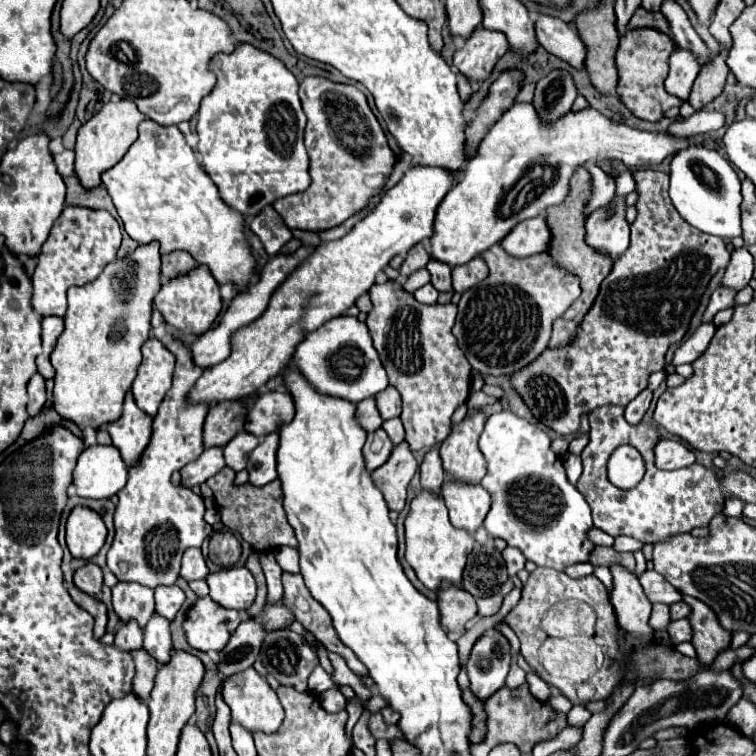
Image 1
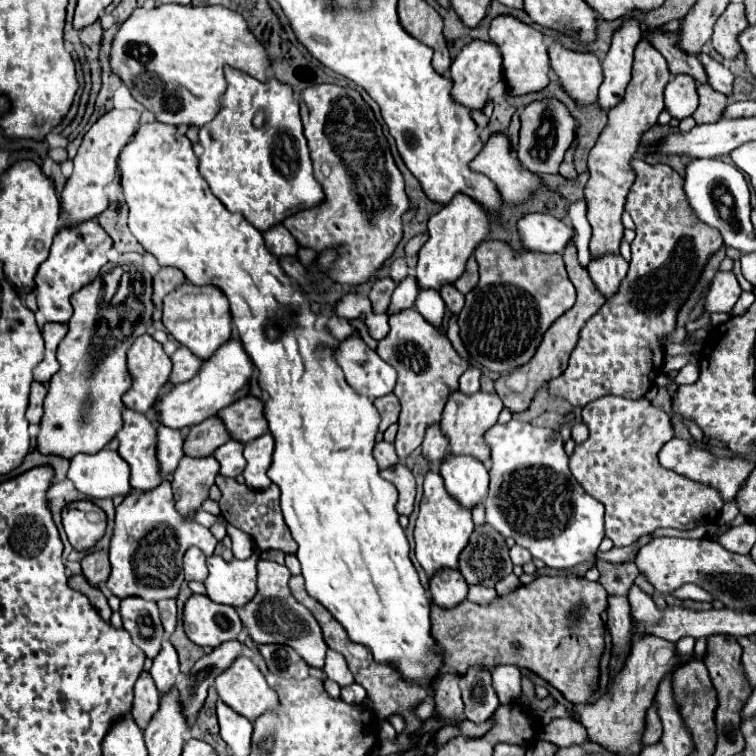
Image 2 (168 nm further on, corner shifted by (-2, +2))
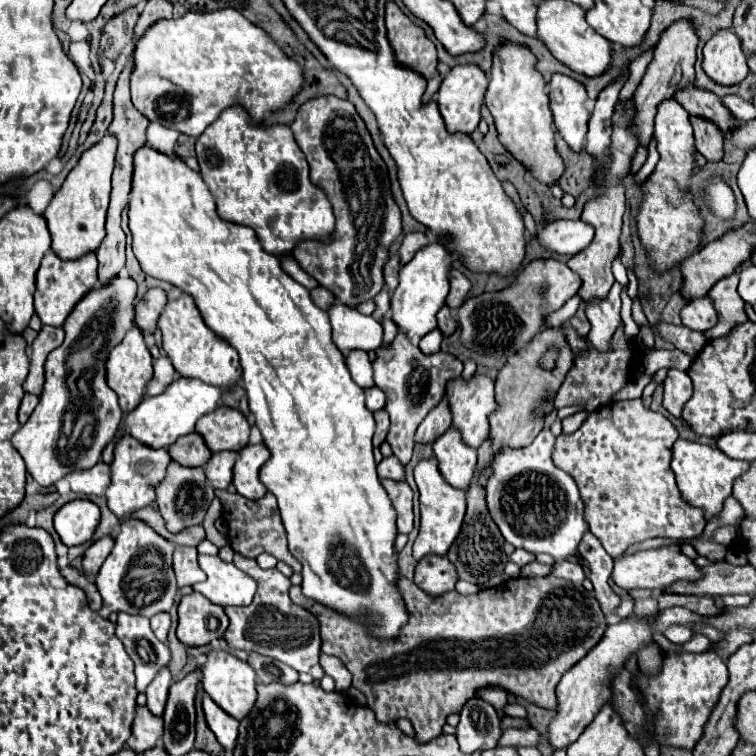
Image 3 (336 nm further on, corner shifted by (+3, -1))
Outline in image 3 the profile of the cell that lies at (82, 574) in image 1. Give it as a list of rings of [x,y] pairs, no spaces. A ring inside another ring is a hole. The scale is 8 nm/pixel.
[[[103,536],[99,540],[95,540],[89,550],[83,556],[83,570],[87,576],[95,576],[103,564],[103,560],[109,556],[109,552],[113,550],[113,538],[111,536]]]

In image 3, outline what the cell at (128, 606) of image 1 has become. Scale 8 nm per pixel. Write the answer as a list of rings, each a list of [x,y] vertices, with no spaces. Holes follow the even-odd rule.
[[[125,612],[117,618],[117,636],[127,654],[135,662],[137,692],[145,692],[161,668],[169,666],[171,652],[167,644],[159,642],[145,616],[129,616]]]

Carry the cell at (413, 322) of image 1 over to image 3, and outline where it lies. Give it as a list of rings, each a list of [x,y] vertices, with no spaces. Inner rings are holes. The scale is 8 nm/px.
[[[397,334],[397,338],[389,348],[377,350],[377,360],[373,362],[373,370],[375,370],[375,386],[381,388],[387,396],[385,412],[391,418],[391,430],[387,434],[387,442],[393,454],[401,460],[401,464],[407,466],[413,454],[417,426],[445,396],[447,380],[453,380],[463,372],[463,362],[445,352],[423,354],[403,334]]]

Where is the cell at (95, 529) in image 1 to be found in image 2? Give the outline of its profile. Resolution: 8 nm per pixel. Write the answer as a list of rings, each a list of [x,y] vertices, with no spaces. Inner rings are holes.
[[[72,501],[62,511],[64,531],[76,551],[92,549],[106,533],[106,513],[92,501]]]

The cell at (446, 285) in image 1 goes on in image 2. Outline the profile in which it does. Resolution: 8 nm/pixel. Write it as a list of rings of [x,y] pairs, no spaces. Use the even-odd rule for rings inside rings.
[[[444,285],[444,289],[440,289],[440,295],[452,313],[460,313],[464,305],[464,295],[454,285]]]

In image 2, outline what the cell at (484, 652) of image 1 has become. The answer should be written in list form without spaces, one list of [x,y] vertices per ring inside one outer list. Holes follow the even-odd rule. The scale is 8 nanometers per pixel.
[[[474,665],[468,669],[468,673],[462,677],[462,699],[464,699],[464,713],[466,719],[474,723],[488,721],[496,707],[500,705],[498,695],[492,685],[492,669],[484,669]]]

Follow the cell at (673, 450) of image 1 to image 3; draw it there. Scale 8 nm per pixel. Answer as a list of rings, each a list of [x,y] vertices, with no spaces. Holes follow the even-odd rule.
[[[677,440],[675,446],[673,446],[671,468],[675,472],[679,492],[685,496],[687,504],[691,504],[695,508],[701,508],[703,514],[705,514],[705,520],[709,522],[709,520],[713,520],[715,516],[721,514],[723,502],[731,494],[735,478],[739,478],[743,472],[747,472],[749,462],[733,460],[733,458],[725,456],[723,452],[719,452],[717,448],[711,448],[711,446],[705,446],[705,444],[699,444],[699,442]]]

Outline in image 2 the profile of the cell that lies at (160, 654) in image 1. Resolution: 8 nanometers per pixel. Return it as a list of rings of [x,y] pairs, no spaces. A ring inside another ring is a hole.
[[[164,641],[158,657],[154,659],[152,667],[150,667],[150,675],[158,687],[160,693],[166,693],[178,677],[180,669],[178,669],[178,653],[174,649],[174,645],[170,641]]]

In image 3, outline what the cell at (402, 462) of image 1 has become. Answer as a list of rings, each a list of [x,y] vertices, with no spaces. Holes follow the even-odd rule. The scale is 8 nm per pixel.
[[[381,480],[395,512],[397,512],[397,532],[409,534],[413,530],[413,492],[407,482],[393,482],[393,480]]]

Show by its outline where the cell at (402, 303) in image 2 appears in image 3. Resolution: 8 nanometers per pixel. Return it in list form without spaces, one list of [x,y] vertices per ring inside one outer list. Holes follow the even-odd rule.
[[[385,316],[385,320],[383,320],[383,328],[385,328],[385,338],[383,338],[383,344],[381,344],[381,346],[385,348],[385,346],[389,346],[389,344],[393,342],[393,338],[397,336],[397,326],[395,326],[395,322],[393,322],[391,318]]]

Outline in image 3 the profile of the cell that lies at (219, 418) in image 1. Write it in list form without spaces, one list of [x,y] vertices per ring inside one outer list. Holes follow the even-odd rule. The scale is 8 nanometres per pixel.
[[[187,434],[183,438],[179,438],[175,444],[169,446],[169,456],[171,460],[175,460],[177,464],[183,466],[205,466],[205,462],[211,458],[211,450],[203,444],[199,434]]]

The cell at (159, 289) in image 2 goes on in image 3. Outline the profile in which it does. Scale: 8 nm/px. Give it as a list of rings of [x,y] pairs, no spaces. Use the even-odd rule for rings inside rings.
[[[151,288],[135,306],[135,326],[145,334],[153,334],[157,328],[157,318],[163,312],[167,294],[161,288]]]

